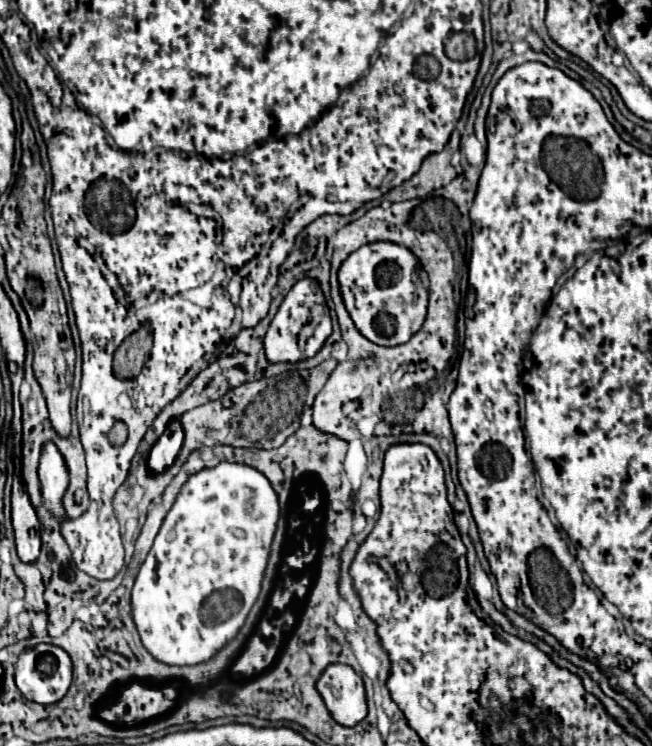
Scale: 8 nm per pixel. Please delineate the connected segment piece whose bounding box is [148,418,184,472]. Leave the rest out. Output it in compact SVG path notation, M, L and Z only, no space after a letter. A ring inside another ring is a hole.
M172 418L172 422L168 422L164 434L152 446L152 452L148 458L148 466L152 472L162 472L168 466L172 466L172 462L176 460L176 454L180 452L182 438L184 438L184 432L182 432L180 418Z

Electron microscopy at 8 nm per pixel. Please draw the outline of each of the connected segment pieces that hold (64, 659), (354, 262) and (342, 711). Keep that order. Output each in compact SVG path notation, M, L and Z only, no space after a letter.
M38 644L20 654L16 662L16 686L22 696L38 704L54 704L62 700L72 684L72 660L70 656L52 644Z
M372 242L352 252L338 270L344 304L358 330L374 344L406 344L424 324L428 290L416 278L418 258L406 246L394 242Z
M330 664L320 676L320 690L330 714L342 726L356 726L368 714L366 688L360 674L346 664Z

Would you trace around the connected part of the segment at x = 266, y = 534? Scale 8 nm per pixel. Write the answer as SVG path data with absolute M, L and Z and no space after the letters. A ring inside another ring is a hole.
M224 460L212 468L202 468L186 480L168 510L132 588L134 624L142 644L158 662L194 666L214 658L236 638L260 594L278 514L278 494L270 480L248 464Z

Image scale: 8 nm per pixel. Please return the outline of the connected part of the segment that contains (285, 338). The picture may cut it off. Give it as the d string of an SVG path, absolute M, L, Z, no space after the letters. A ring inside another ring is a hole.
M302 278L298 280L290 292L286 294L284 302L280 304L270 328L268 328L268 334L264 338L264 348L266 348L266 356L270 362L298 362L304 360L306 357L314 356L322 344L326 342L326 338L332 334L332 324L324 322L324 316L326 320L330 320L330 314L328 314L328 306L326 306L326 300L324 300L324 294L322 294L322 288L316 280L312 278ZM312 308L312 322L306 326L311 320ZM298 342L306 342L306 351L300 352Z

